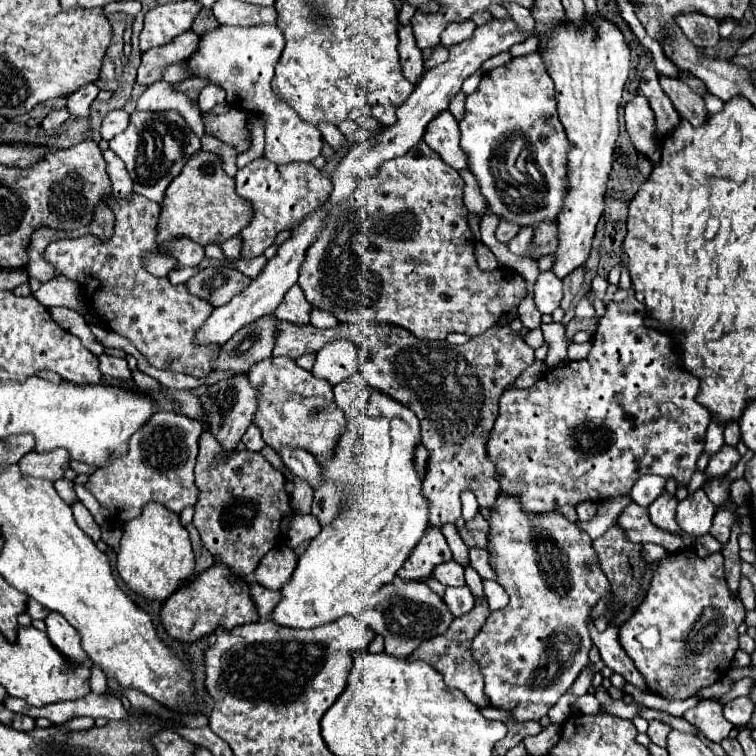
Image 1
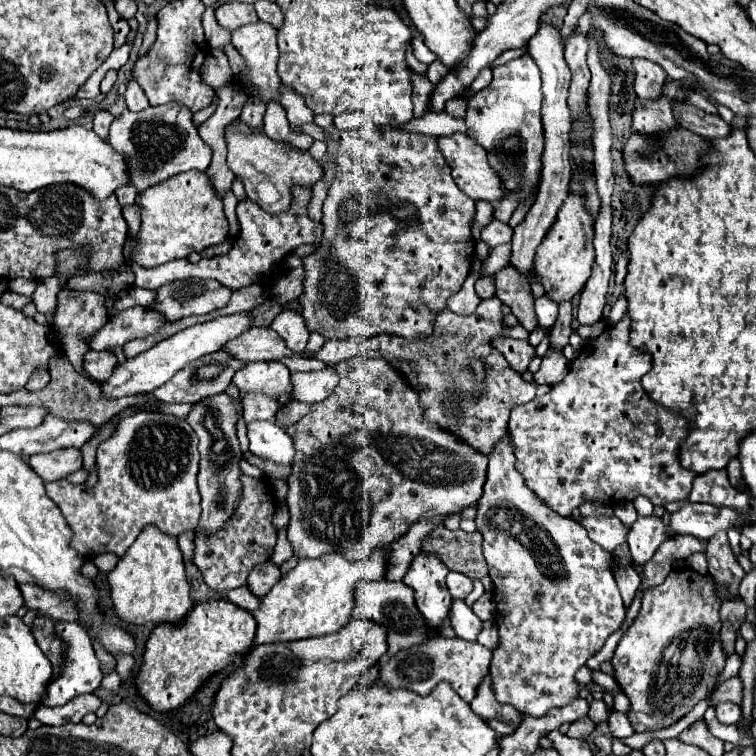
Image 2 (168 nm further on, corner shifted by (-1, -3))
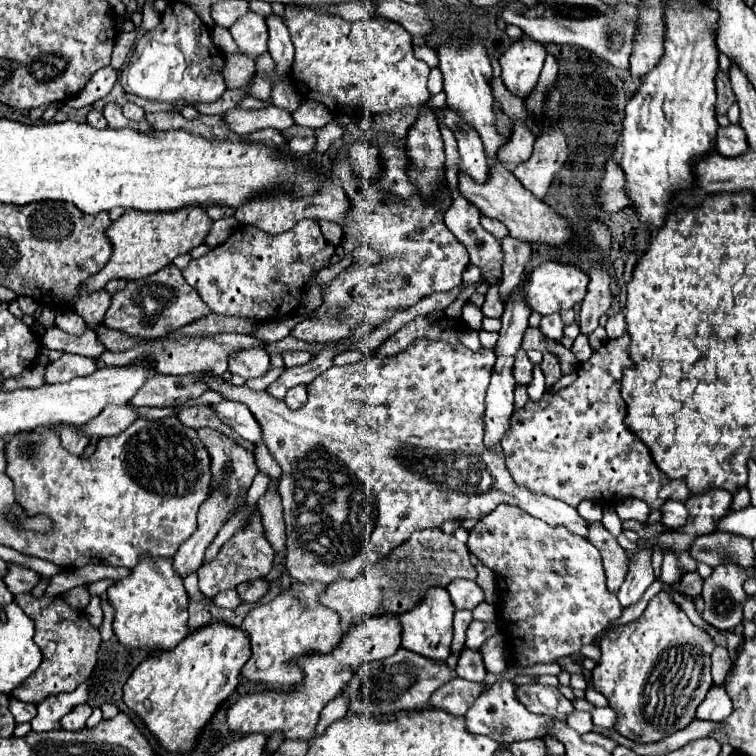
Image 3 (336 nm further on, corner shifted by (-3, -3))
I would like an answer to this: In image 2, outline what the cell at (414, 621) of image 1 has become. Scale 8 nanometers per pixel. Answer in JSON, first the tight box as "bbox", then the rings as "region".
{"bbox":[353,580,431,656],"region":[[[381,580],[381,582],[365,582],[357,586],[355,592],[355,608],[353,608],[353,618],[365,618],[377,624],[383,624],[387,628],[387,656],[395,656],[399,650],[407,650],[411,646],[423,644],[431,630],[425,622],[425,618],[421,616],[417,604],[415,604],[415,594],[413,590],[403,584],[403,582],[389,582],[389,580]]]}

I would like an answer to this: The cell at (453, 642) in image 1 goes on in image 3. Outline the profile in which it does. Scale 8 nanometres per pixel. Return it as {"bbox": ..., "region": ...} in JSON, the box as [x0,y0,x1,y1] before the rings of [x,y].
{"bbox":[343,648,457,714],"region":[[[399,648],[393,656],[375,662],[365,662],[353,678],[343,688],[343,694],[349,698],[349,714],[385,714],[395,710],[407,710],[407,708],[423,708],[427,706],[431,694],[443,686],[445,682],[453,680],[457,676],[455,670],[449,670],[447,664],[431,664],[425,656],[419,656],[415,652],[407,652],[405,648]]]}

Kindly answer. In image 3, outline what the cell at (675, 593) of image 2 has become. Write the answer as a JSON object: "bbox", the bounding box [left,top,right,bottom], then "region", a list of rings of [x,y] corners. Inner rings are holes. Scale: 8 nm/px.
{"bbox":[591,592,715,744],"region":[[[659,592],[635,622],[605,634],[599,648],[601,660],[591,672],[591,686],[601,692],[609,708],[615,710],[617,722],[613,728],[637,744],[661,742],[673,732],[683,730],[695,718],[697,706],[713,686],[711,652],[715,644],[705,630],[691,624],[667,592]],[[681,650],[689,654],[693,650],[695,662],[691,668],[687,666],[689,658]],[[691,676],[693,686],[687,686]]]}

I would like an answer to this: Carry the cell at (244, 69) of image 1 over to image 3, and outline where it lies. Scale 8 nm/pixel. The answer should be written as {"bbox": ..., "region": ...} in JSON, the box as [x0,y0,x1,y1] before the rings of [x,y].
{"bbox":[229,10,267,58],"region":[[[249,10],[229,28],[229,32],[245,56],[257,58],[267,52],[267,24],[263,16]]]}

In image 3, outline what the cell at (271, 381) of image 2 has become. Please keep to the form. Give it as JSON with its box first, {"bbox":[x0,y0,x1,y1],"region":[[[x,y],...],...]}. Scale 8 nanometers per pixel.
{"bbox":[229,348,269,380],"region":[[[245,348],[229,356],[229,372],[245,380],[259,378],[269,370],[269,354],[263,348]]]}

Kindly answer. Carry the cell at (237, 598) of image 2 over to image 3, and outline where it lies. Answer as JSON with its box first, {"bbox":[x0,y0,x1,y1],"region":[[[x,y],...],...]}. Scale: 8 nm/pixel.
{"bbox":[213,590,241,610],"region":[[[227,590],[227,592],[219,592],[219,594],[213,598],[213,604],[219,606],[219,608],[229,608],[229,610],[233,610],[233,608],[237,608],[237,606],[241,604],[241,600],[239,600],[239,596],[237,596],[235,590]]]}

